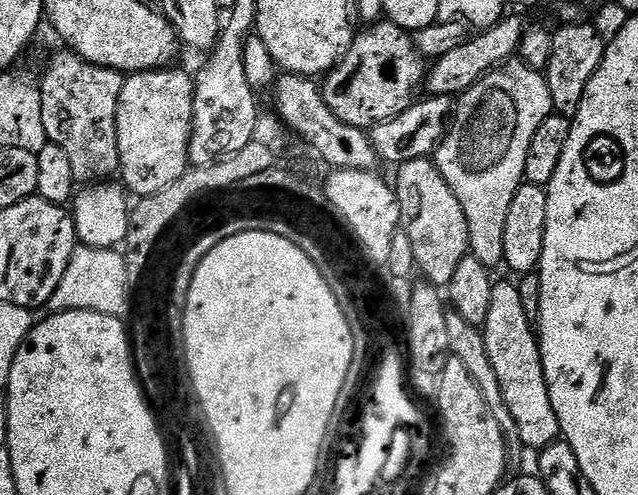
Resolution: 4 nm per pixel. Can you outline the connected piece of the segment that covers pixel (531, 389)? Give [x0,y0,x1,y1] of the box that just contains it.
[482,290,561,449]

